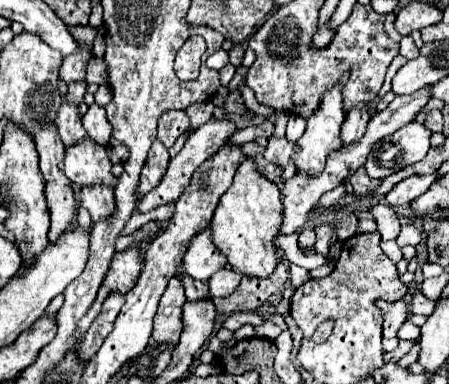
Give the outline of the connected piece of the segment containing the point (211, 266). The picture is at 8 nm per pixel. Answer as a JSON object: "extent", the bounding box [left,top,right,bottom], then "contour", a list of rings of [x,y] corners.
{"extent":[183,227,227,283],"contour":[[[207,227],[189,243],[183,257],[183,271],[187,271],[193,279],[205,283],[215,271],[223,269],[225,263],[227,259],[221,255],[221,251],[217,251],[217,247],[213,247],[211,227]]]}

